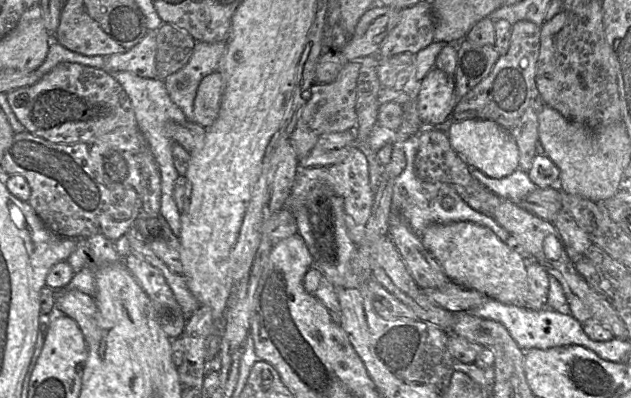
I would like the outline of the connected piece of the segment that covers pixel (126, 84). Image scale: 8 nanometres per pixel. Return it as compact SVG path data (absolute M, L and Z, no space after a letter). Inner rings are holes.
M118 71L111 73L130 99L138 127L148 141L161 175L161 206L160 216L168 223L172 232L179 237L181 233L181 214L175 203L173 192L176 182L181 177L177 172L172 156L174 141L167 134L169 123L184 123L186 117L182 110L169 97L164 82L160 79L140 77L132 72Z

